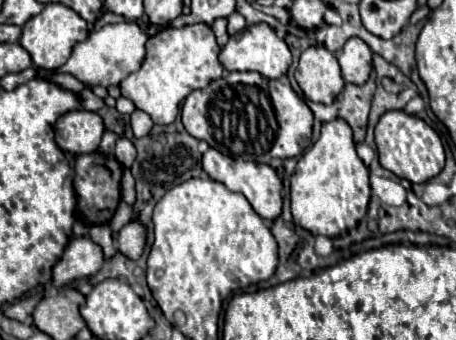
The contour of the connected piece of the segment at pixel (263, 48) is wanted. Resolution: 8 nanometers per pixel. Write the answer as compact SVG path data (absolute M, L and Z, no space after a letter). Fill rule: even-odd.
M251 24L245 30L241 30L235 36L229 36L229 42L225 44L225 48L219 54L219 62L231 72L231 70L255 70L265 78L281 78L287 74L287 68L291 64L291 52L285 44L285 40L281 40L275 30L267 24Z

